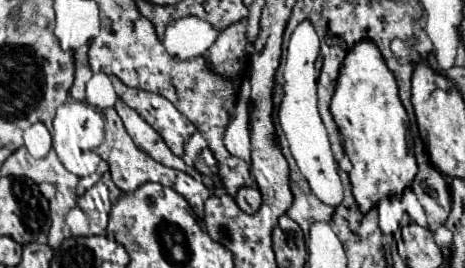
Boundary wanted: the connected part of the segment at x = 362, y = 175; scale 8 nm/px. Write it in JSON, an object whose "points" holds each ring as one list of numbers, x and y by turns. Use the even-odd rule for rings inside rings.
{"points":[[371,40,359,42,345,58,337,88,331,100,331,114,337,122,337,128,343,138,343,150,349,156,353,170,349,172,349,180,353,186,353,196,359,206,359,210,365,214,371,208,379,204,381,198,391,198,391,196,401,196,405,188,413,184,413,178,417,176,417,162,413,154,413,142,409,138,409,118,407,112,399,100,397,94,397,82,391,74,391,70,385,66,385,60,377,46]]}

